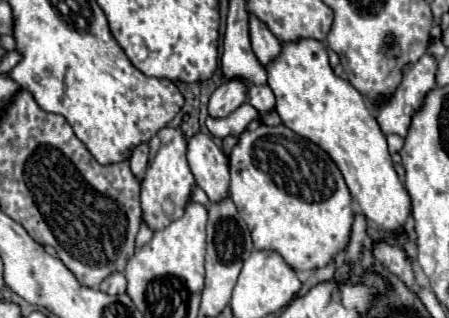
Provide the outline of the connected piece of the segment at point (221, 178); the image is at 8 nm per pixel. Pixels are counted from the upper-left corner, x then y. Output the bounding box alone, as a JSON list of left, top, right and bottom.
[188,134,230,202]

